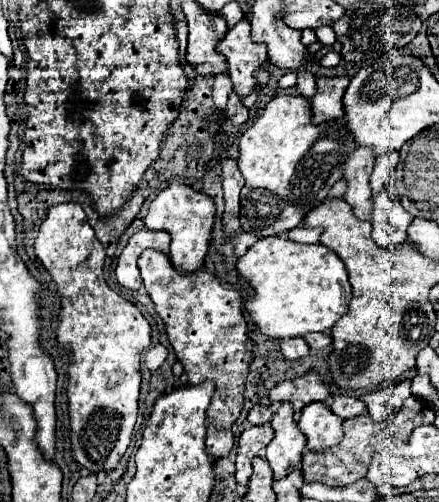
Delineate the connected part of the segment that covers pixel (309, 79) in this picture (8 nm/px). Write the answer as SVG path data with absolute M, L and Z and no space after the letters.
M305 68L297 70L297 92L301 96L305 96L305 98L311 98L317 92L315 76L309 70L305 70Z

